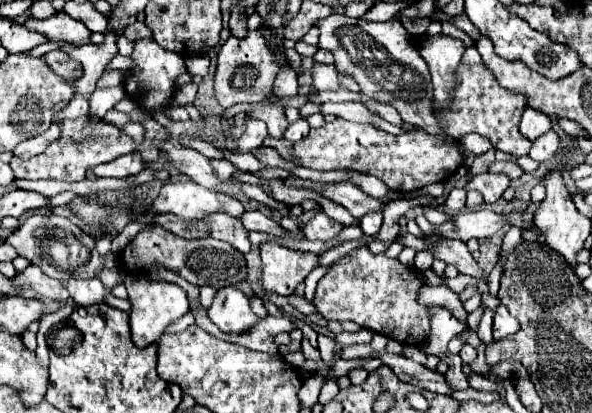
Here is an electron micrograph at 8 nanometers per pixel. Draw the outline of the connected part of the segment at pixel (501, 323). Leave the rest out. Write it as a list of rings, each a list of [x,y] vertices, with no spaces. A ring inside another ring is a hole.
[[[501,305],[497,311],[495,311],[495,317],[493,317],[493,337],[495,341],[501,341],[509,335],[515,335],[519,331],[519,323],[517,319]]]

